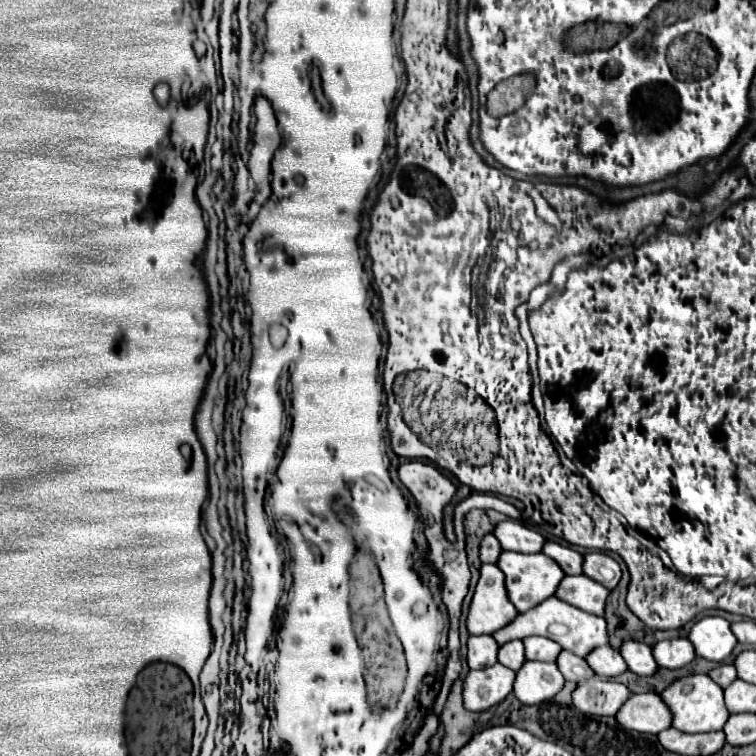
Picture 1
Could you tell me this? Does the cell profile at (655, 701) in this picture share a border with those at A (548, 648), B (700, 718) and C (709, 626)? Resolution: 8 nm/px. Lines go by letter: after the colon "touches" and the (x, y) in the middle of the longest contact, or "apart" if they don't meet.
A: apart
B: touches (668, 706)
C: apart

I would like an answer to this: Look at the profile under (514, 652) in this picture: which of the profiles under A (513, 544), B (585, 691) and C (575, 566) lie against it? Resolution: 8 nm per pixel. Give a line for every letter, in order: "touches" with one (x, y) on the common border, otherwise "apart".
A: apart
B: apart
C: apart

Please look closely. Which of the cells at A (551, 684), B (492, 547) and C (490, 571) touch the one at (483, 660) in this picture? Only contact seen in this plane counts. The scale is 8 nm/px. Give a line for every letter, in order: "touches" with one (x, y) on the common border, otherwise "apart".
A: apart
B: apart
C: touches (481, 634)

